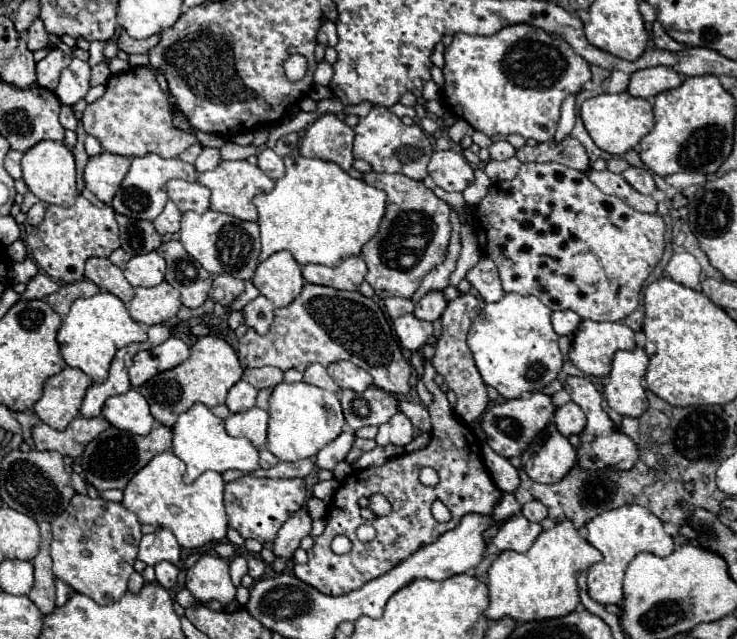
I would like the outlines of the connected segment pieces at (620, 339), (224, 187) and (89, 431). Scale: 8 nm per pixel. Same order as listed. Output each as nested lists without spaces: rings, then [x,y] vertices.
[[[581,321],[573,335],[569,361],[585,375],[605,377],[617,351],[635,349],[635,331],[623,323]]]
[[[221,161],[217,169],[205,171],[199,175],[199,183],[211,189],[211,209],[233,215],[245,221],[257,221],[257,209],[253,205],[253,197],[259,193],[267,193],[275,187],[275,181],[269,179],[257,165],[247,161]]]
[[[77,417],[69,423],[65,431],[55,431],[45,423],[33,427],[35,447],[39,451],[59,451],[67,457],[79,457],[89,441],[93,441],[101,431],[105,431],[109,423],[103,417]]]

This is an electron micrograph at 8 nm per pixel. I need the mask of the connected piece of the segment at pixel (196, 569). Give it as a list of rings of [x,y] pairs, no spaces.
[[[205,553],[187,571],[187,589],[199,603],[219,601],[227,605],[235,599],[235,585],[229,577],[229,565],[219,555]]]

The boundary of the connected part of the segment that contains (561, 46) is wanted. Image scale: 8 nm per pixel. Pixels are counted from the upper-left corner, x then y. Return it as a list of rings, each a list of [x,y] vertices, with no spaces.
[[[527,23],[507,25],[489,37],[457,33],[443,55],[443,97],[449,109],[455,117],[465,119],[475,131],[481,131],[487,137],[515,133],[525,139],[535,139],[539,143],[551,141],[559,123],[563,99],[567,95],[577,95],[591,79],[589,63],[579,57],[565,39]]]

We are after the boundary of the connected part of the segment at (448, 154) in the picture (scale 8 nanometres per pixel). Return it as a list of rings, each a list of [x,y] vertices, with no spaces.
[[[435,151],[429,161],[429,175],[443,191],[463,193],[473,183],[473,167],[455,151]]]

